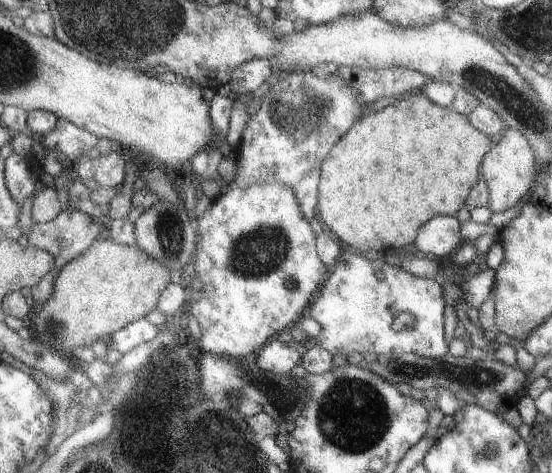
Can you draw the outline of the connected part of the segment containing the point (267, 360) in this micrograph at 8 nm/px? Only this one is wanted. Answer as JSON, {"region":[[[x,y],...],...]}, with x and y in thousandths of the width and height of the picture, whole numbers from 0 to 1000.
{"region":[[[496,712],[476,738],[467,742],[462,765],[475,782],[514,795],[525,778],[533,778],[540,770],[540,761],[547,761],[543,746],[533,738],[525,740],[518,725],[511,727],[511,721],[500,719]]]}

